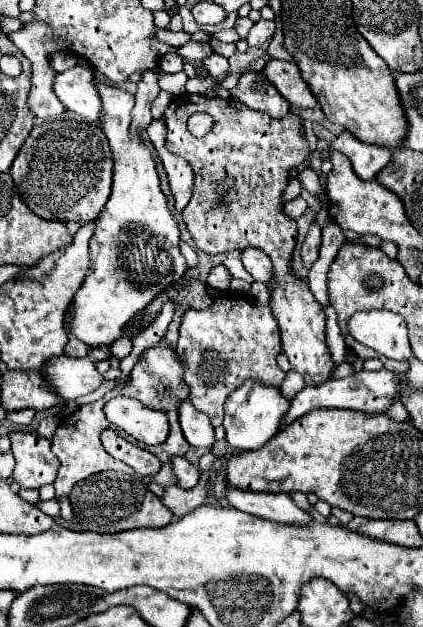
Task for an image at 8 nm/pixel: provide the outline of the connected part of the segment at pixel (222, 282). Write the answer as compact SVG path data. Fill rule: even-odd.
M216 265L212 271L210 271L210 275L208 275L208 285L212 287L212 289L216 289L216 291L226 291L228 287L230 287L230 281L232 281L232 275L230 275L230 271L224 267L224 265Z

